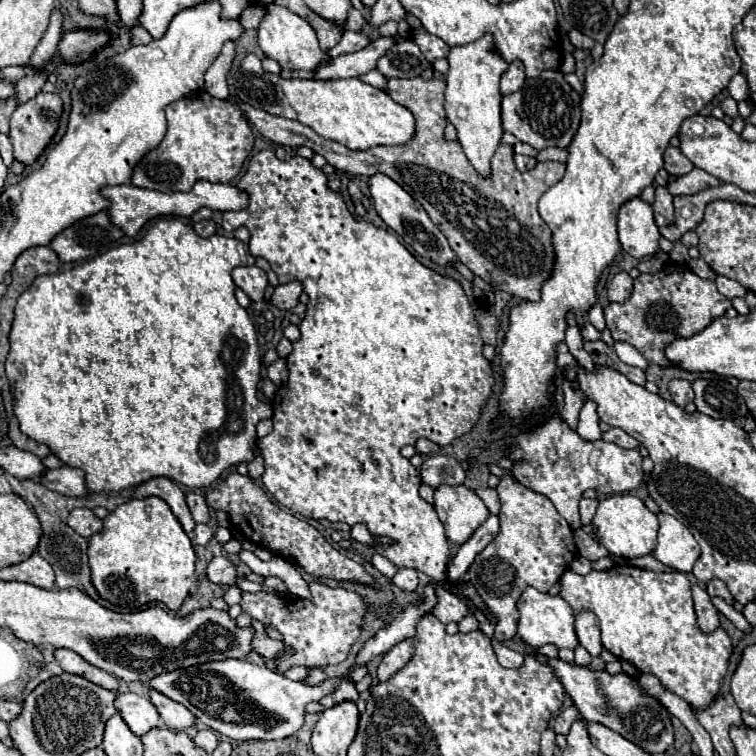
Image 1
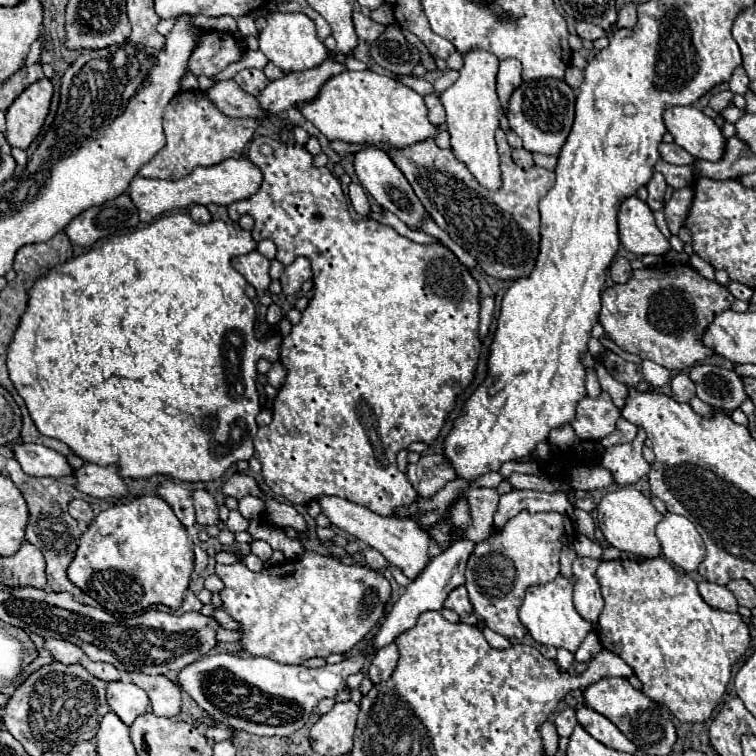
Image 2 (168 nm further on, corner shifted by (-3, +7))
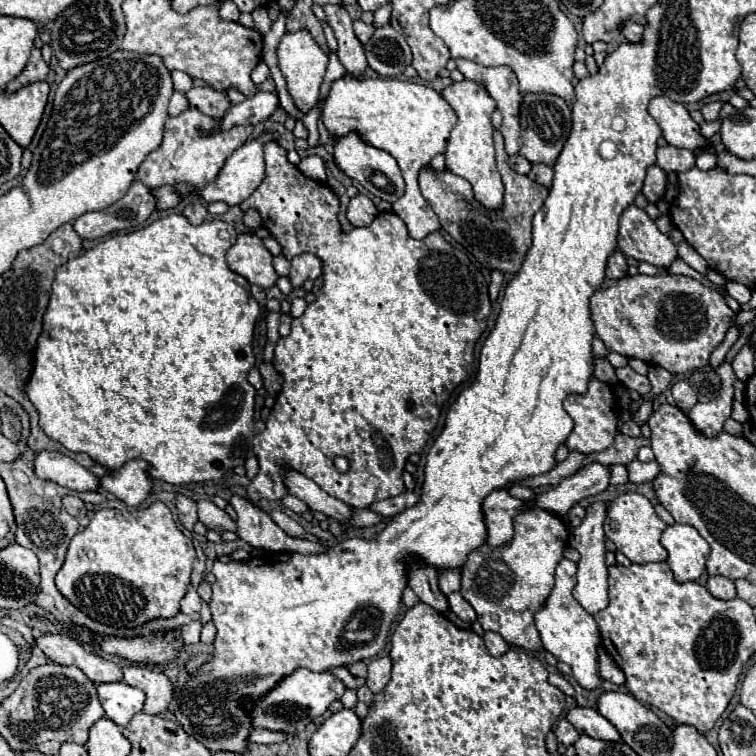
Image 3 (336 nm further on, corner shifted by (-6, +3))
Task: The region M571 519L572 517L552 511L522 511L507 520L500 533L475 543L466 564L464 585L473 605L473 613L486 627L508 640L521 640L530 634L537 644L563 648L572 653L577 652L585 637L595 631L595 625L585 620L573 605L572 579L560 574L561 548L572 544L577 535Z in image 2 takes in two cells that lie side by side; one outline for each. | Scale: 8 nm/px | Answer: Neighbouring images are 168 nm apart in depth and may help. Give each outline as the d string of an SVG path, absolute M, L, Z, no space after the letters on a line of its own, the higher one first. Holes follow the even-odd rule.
M522 511L513 516L503 525L500 533L490 536L482 542L475 543L473 552L469 555L465 571L465 588L471 604L473 613L478 620L482 620L486 627L493 632L505 636L508 640L521 640L528 631L519 619L519 608L523 597L530 586L547 584L560 573L560 552L564 545L572 544L576 538L576 529L571 521L572 517L546 511L529 513Z
M559 573L555 580L539 586L530 586L526 590L518 616L537 644L553 646L555 649L563 648L574 653L577 652L585 637L595 631L595 625L585 620L573 605L572 589L572 579Z

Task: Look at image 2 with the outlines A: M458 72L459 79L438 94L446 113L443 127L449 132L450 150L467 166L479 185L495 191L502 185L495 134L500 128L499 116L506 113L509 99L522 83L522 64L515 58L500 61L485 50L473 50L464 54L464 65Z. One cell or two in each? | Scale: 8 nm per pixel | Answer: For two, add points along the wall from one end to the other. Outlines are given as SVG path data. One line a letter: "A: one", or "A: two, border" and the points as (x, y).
A: two, border (500, 61), (495, 77), (495, 90), (502, 112)

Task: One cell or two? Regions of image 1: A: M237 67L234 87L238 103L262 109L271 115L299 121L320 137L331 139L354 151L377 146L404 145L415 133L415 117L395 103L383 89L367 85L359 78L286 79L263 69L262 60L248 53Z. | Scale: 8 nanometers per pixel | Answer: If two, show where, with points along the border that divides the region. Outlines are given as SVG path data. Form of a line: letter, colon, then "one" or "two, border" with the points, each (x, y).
A: one

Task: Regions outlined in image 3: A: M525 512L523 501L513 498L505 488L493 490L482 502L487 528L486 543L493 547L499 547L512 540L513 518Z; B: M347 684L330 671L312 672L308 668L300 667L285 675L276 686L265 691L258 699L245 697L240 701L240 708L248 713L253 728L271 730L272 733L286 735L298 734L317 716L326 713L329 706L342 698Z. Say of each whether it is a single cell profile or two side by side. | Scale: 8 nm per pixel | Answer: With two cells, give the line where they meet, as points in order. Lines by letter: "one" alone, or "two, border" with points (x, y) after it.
A: one
B: one

